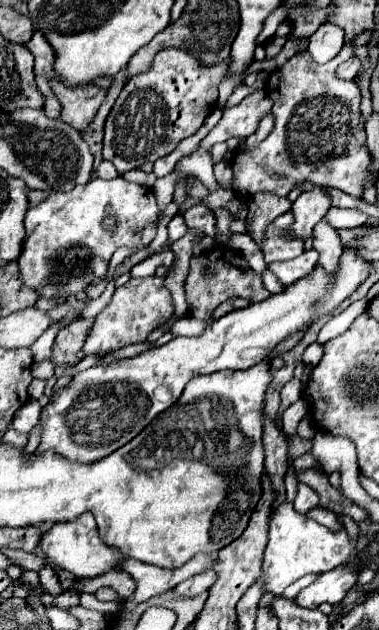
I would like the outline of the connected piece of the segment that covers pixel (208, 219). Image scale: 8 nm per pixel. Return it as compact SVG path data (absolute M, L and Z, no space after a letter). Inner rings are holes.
M196 204L196 206L188 208L188 210L184 212L184 222L186 222L188 228L196 228L196 230L202 230L202 232L206 232L208 236L212 236L214 239L214 247L219 246L217 245L215 233L216 218L214 218L214 214L210 212L208 206Z

